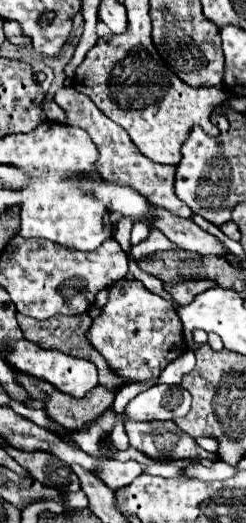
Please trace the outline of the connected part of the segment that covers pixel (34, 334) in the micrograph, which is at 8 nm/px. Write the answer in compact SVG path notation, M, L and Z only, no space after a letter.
M17 313L17 323L19 323L27 341L31 341L35 345L41 345L43 349L57 349L61 353L81 357L81 359L87 359L87 361L95 363L95 367L99 369L99 385L103 385L107 391L117 393L121 389L121 385L125 385L123 377L119 377L117 373L111 373L111 367L107 365L107 361L103 361L99 351L91 349L91 345L89 345L89 341L87 341L87 329L91 327L89 313L79 313L75 317L51 317L47 321L35 321L31 317L25 317L25 315Z

